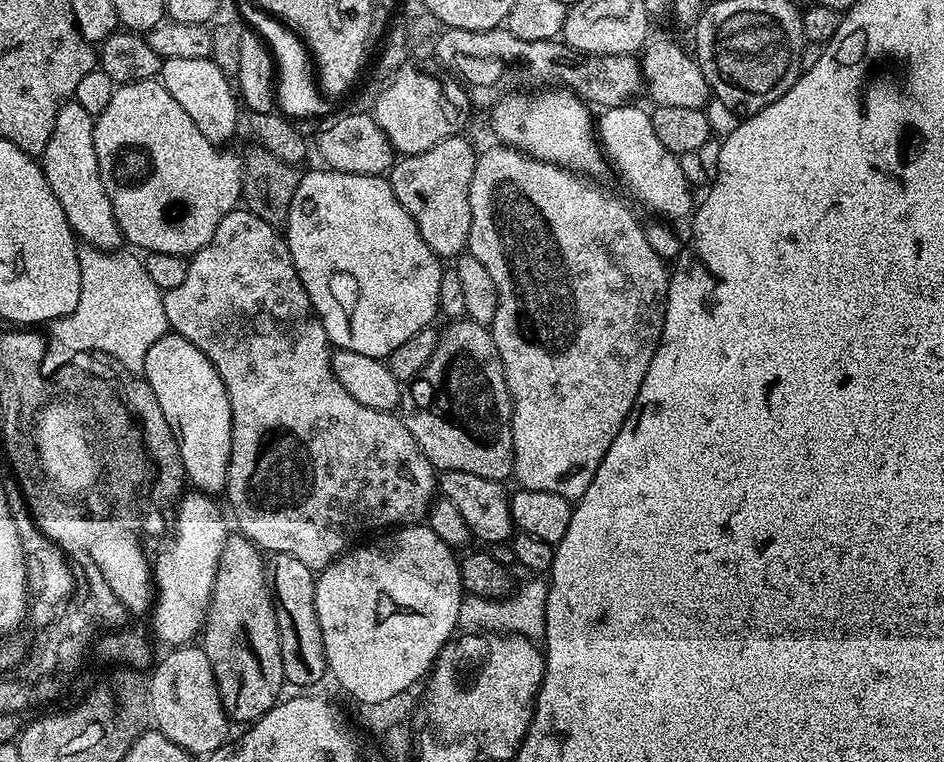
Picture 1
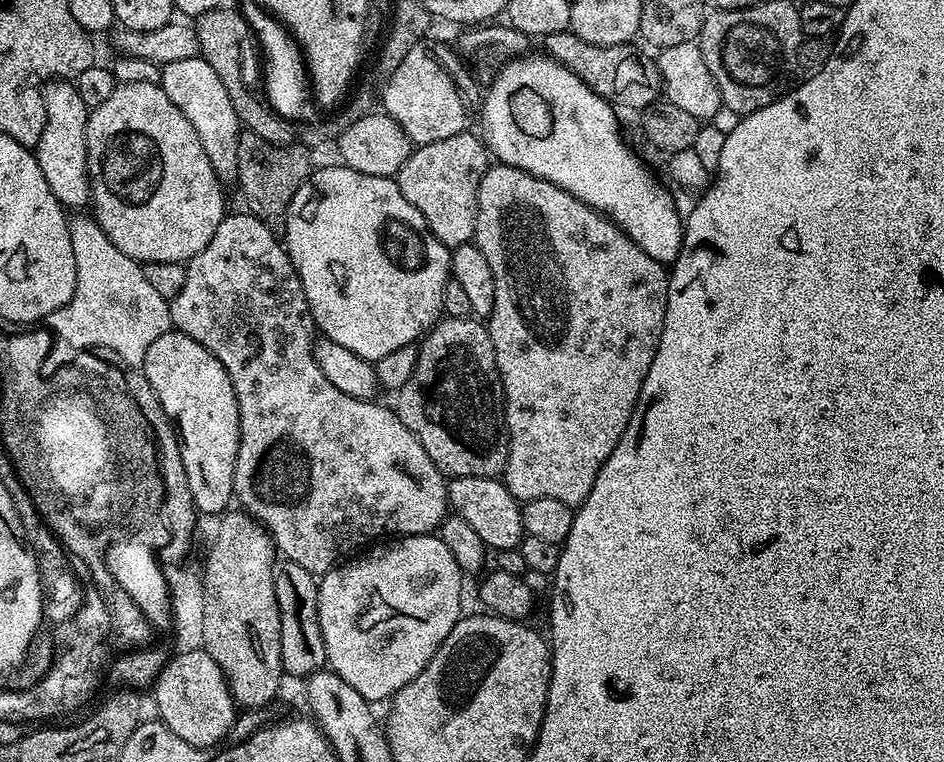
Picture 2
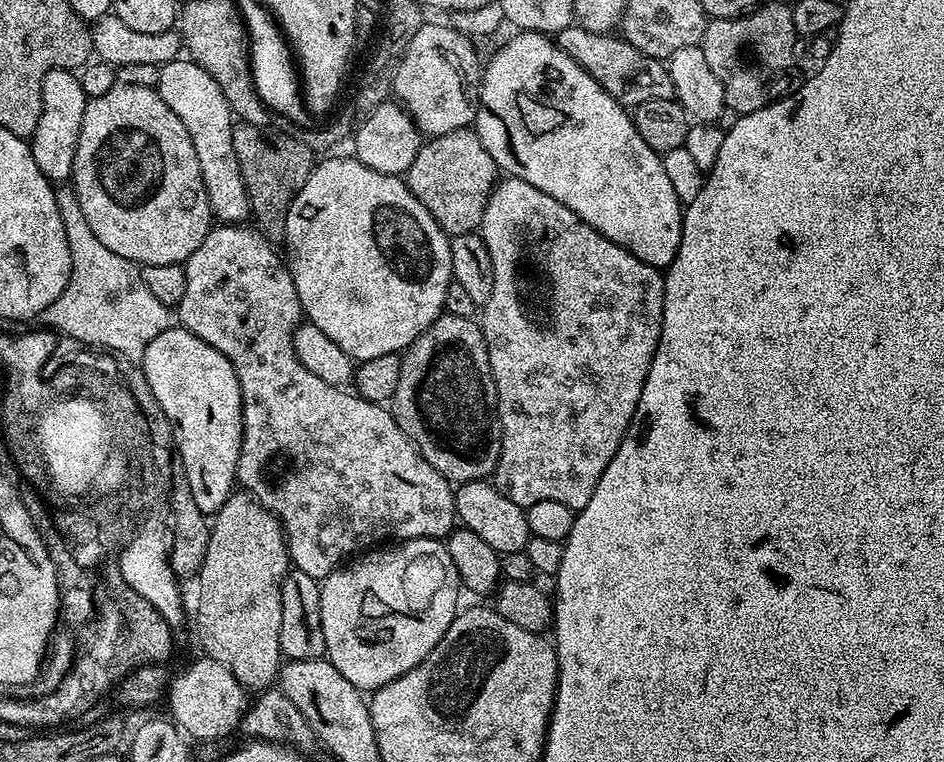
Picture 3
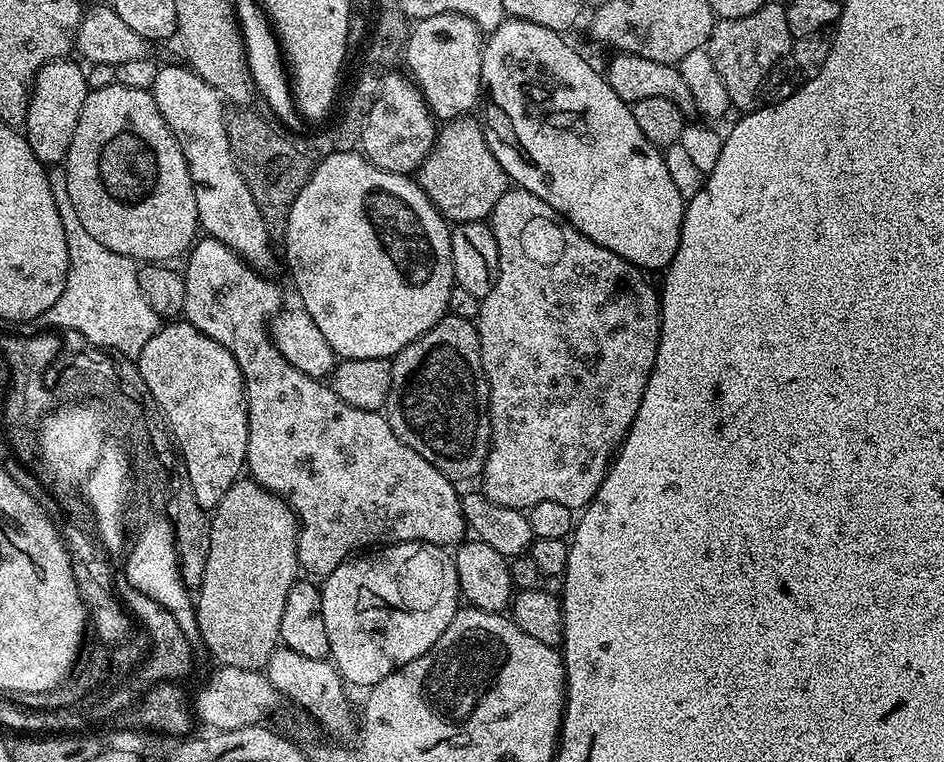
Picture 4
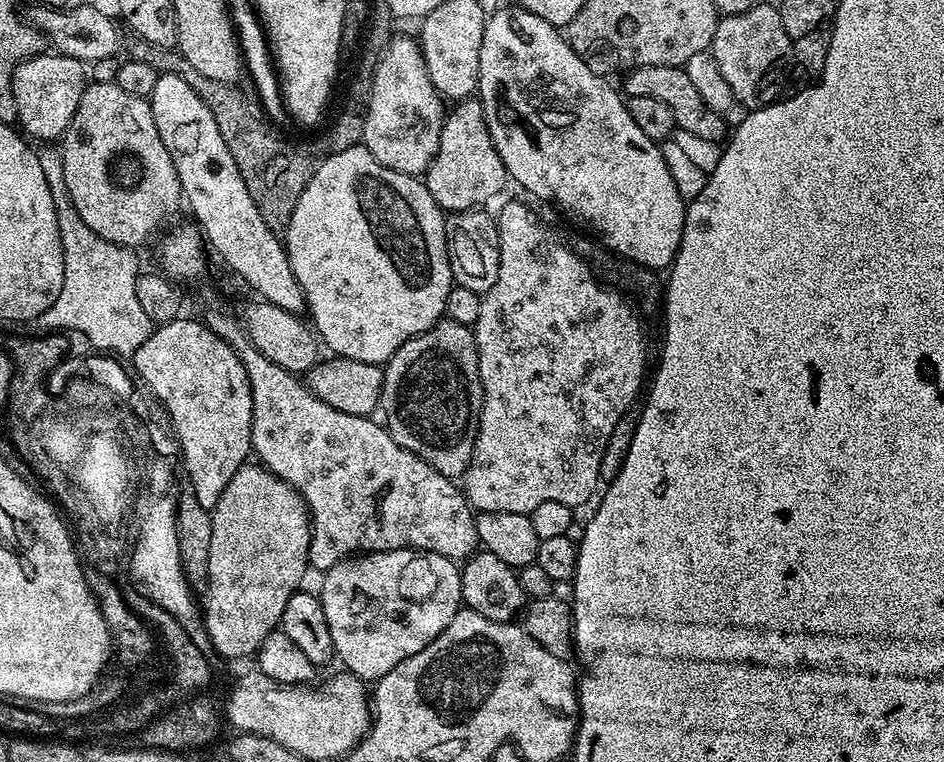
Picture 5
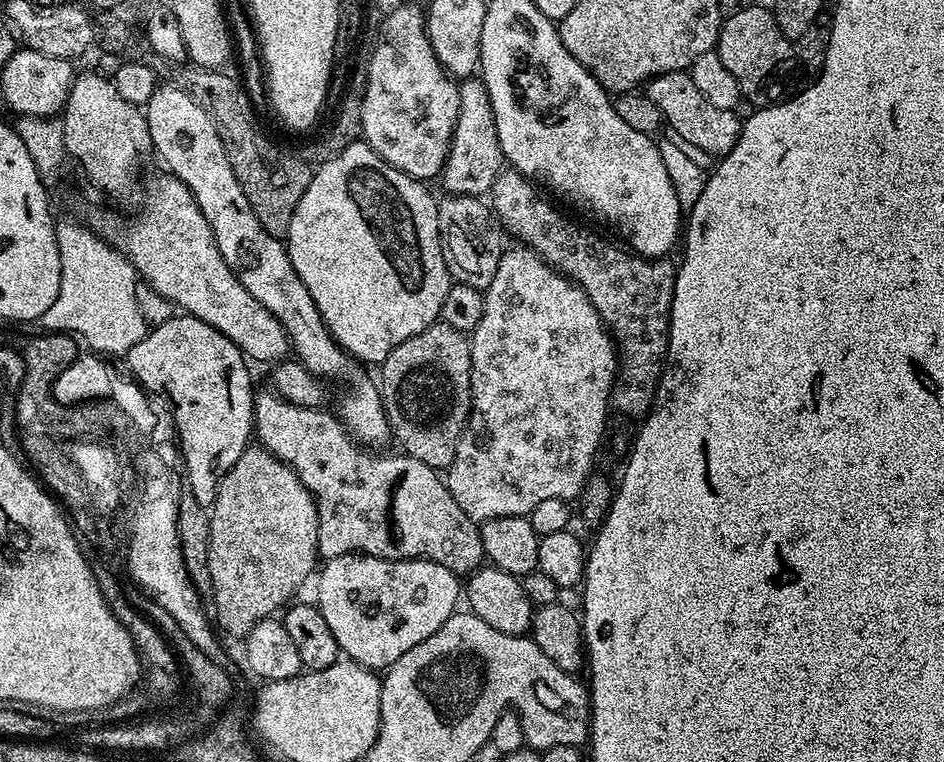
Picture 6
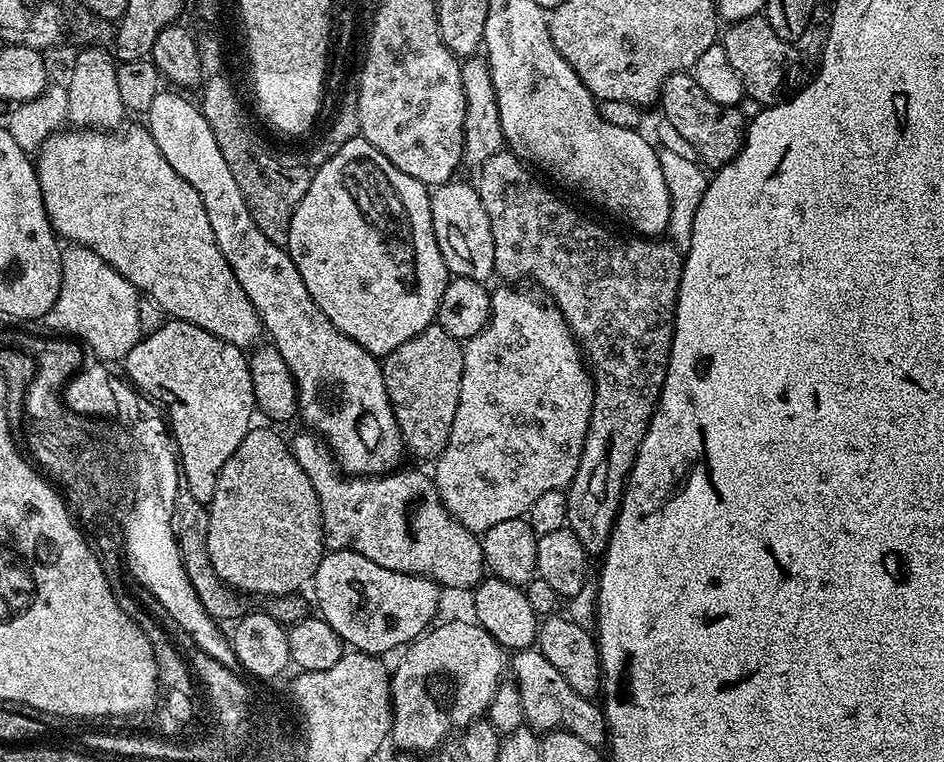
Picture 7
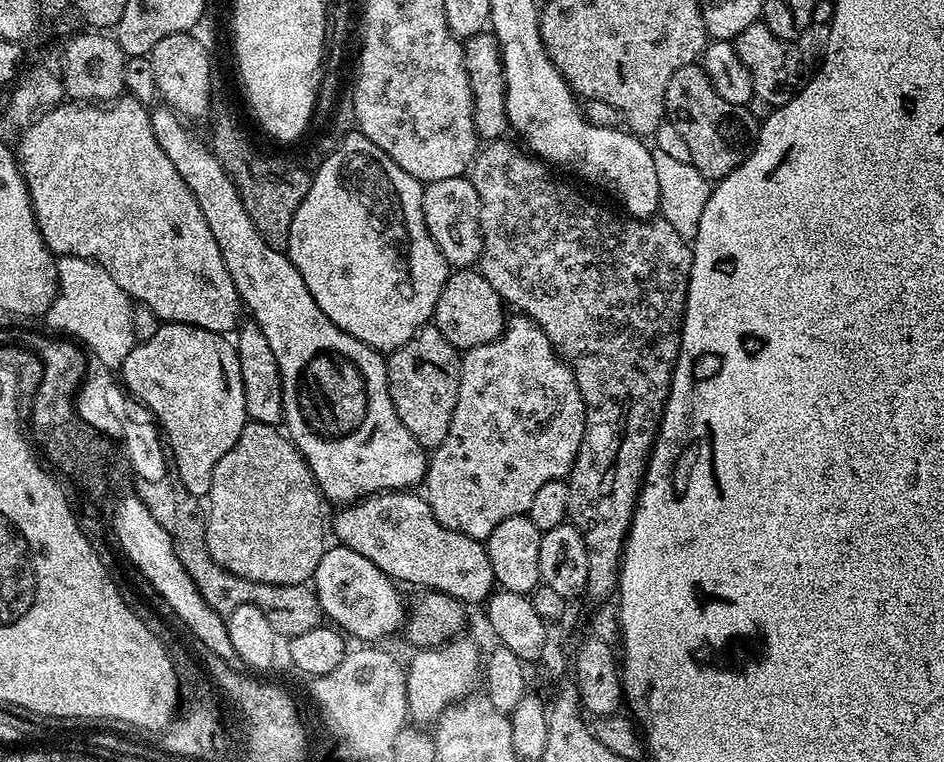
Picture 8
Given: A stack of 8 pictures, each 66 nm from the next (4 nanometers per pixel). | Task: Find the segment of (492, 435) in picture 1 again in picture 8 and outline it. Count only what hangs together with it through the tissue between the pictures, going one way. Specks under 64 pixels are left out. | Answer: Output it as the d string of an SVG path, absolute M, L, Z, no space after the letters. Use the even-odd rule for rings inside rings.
M435 326L420 328L410 342L387 357L388 393L394 402L394 410L402 426L414 434L425 450L437 448L446 438L446 430L450 430L454 406L458 402L460 358L461 353L446 342Z

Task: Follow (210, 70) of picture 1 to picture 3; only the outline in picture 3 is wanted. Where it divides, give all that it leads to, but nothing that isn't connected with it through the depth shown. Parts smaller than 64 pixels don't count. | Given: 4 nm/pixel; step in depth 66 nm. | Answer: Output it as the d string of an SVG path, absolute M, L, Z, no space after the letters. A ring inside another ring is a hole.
M189 58L174 59L159 69L160 81L155 89L160 93L162 102L166 102L166 106L174 110L178 118L182 118L182 126L186 126L190 142L194 142L194 154L198 154L198 166L202 170L202 182L206 186L213 217L225 224L247 221L250 216L248 195L242 182L238 158L234 154L234 115L218 82Z

